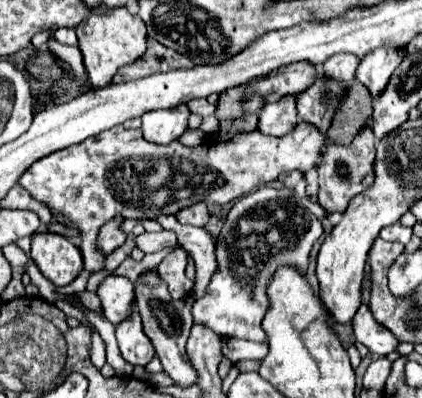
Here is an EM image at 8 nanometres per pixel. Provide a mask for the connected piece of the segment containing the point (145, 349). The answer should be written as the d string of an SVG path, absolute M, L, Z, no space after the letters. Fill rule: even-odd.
M131 306L131 314L127 320L123 320L115 332L117 332L117 342L121 348L121 354L127 362L131 362L133 366L145 366L147 362L151 362L151 358L155 358L155 348L151 346L151 340L143 334L143 326L141 326L141 318L139 318L139 306Z

